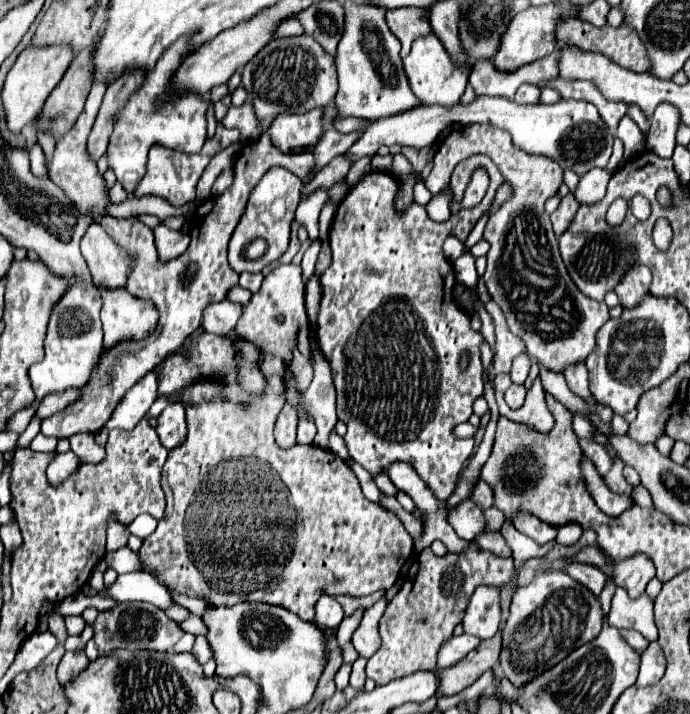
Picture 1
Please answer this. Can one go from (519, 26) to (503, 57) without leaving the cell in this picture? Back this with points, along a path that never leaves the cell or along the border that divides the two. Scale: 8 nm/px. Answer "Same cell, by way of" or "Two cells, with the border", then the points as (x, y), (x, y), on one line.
Same cell, by way of (514, 42)

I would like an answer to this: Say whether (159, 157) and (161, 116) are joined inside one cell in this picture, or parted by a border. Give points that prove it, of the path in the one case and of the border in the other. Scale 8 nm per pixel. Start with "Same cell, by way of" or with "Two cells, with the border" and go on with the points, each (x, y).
Two cells, with the border (135, 197), (136, 188), (147, 170), (150, 148), (155, 143), (182, 152), (198, 153), (203, 148), (207, 139)

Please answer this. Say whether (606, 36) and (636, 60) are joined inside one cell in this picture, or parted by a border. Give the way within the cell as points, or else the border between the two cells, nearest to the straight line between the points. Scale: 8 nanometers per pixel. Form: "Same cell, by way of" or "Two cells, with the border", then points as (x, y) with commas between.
Same cell, by way of (619, 53)

